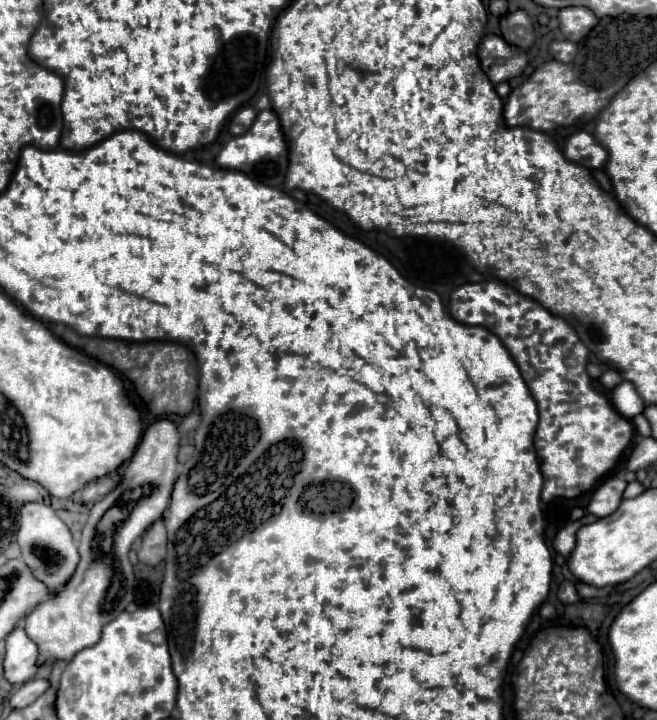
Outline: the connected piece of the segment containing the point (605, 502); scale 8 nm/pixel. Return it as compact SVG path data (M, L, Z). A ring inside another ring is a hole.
M609 477L603 485L597 487L597 491L593 493L591 503L587 505L587 513L595 515L595 517L605 517L611 515L619 503L621 503L621 493L625 489L627 481L619 479L619 477Z

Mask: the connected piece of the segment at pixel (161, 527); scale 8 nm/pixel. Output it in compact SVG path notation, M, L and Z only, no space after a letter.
M159 519L155 521L145 537L143 537L143 545L139 549L139 561L145 565L157 565L167 551L167 529L165 529L165 521Z

